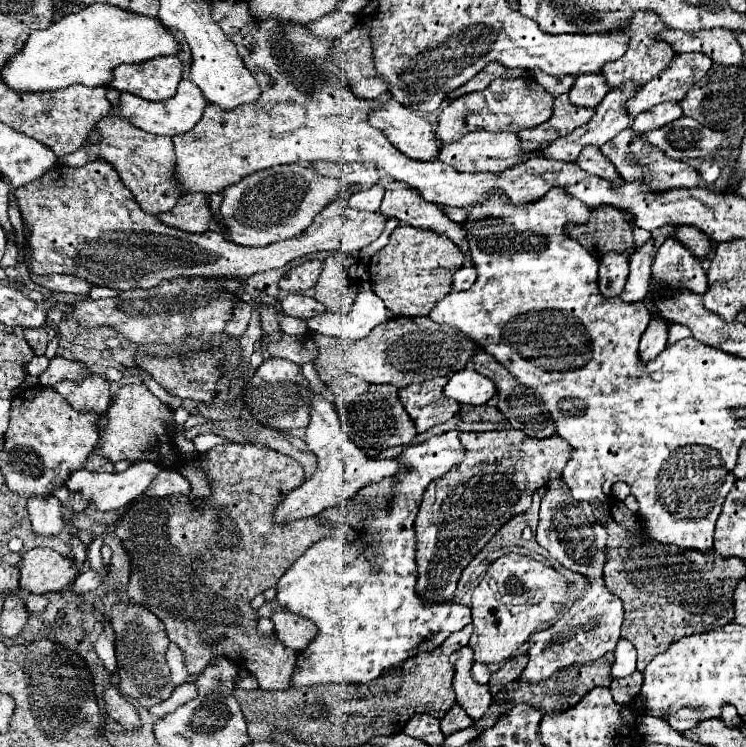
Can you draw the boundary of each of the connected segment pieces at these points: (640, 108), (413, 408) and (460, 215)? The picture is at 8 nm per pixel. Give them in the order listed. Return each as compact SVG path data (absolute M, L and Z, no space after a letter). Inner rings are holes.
M677 53L663 73L645 83L643 89L629 99L629 115L637 117L663 101L681 101L685 93L709 71L711 63L713 61L703 53Z
M435 377L431 381L409 385L399 391L399 399L413 419L417 433L425 433L459 413L461 405L443 395L445 381L447 377Z
M445 207L443 209L445 211L445 215L449 215L455 223L459 223L459 225L463 225L465 221L467 221L467 209L463 209L463 207Z

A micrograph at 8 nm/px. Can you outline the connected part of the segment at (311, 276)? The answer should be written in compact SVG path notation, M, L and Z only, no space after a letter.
M311 259L311 261L303 261L295 267L291 267L281 279L279 279L279 289L283 291L307 291L311 287L315 287L319 275L321 275L323 263L319 259Z

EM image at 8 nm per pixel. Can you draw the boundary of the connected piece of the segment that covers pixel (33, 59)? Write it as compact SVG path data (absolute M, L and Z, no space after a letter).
M105 3L97 5L87 5L79 13L69 13L63 19L55 21L49 29L35 31L29 41L25 43L23 51L13 57L3 69L3 79L9 87L15 91L55 91L55 89L65 89L69 85L85 85L85 87L97 87L97 85L107 85L113 79L113 69L121 63L141 63L149 61L153 57L165 57L165 55L177 55L179 51L179 41L175 35L161 25L159 19L155 17L145 17L139 13L129 13L125 9L117 9Z

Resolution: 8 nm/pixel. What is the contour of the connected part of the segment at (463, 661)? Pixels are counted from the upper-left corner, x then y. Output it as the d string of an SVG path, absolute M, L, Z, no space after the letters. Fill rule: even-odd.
M461 647L451 655L451 665L455 669L453 677L453 689L457 695L457 703L465 709L467 715L477 723L489 705L493 703L493 697L489 693L487 685L481 685L473 681L471 667L473 667L473 651L469 647Z

